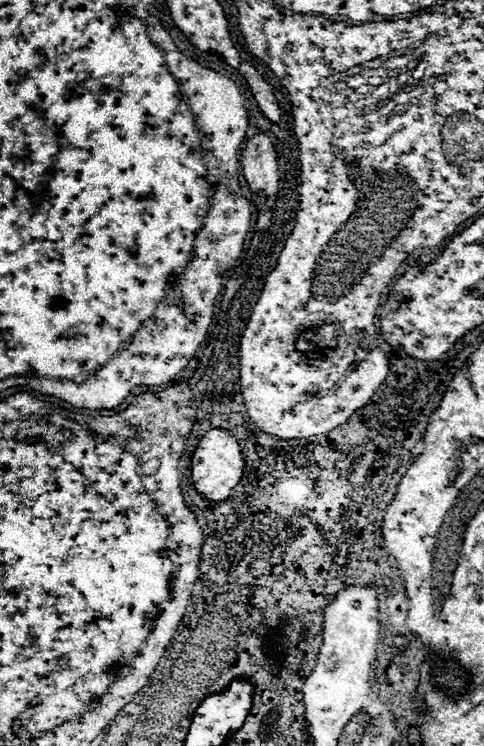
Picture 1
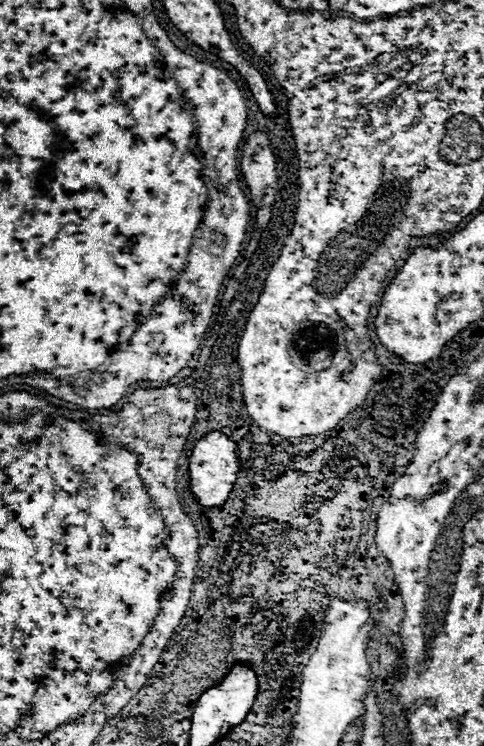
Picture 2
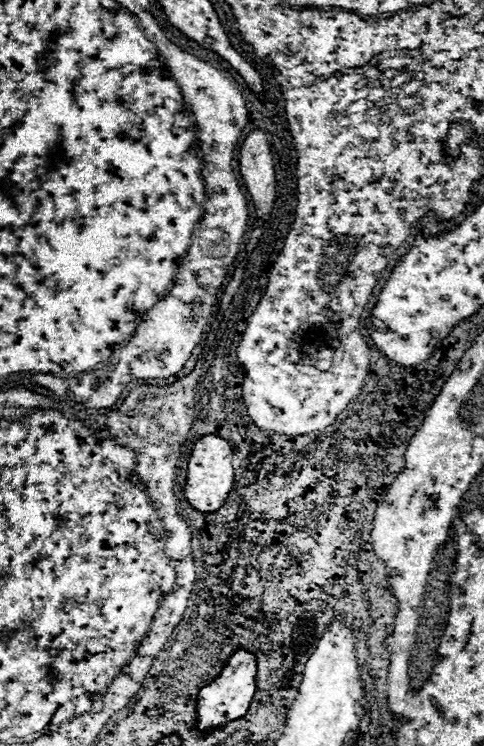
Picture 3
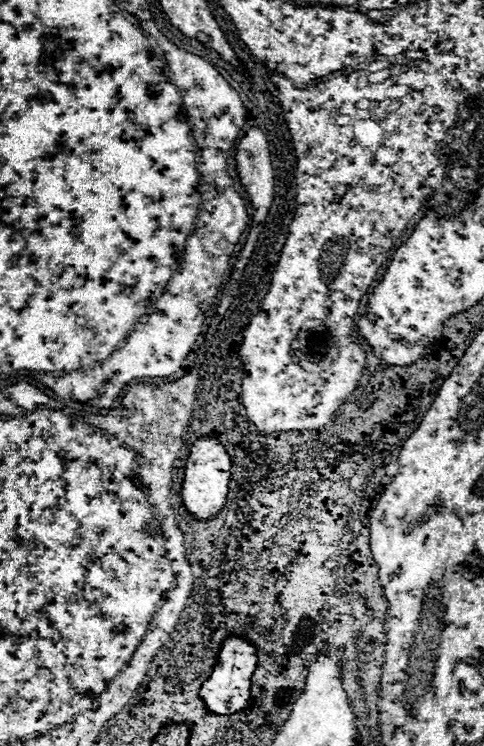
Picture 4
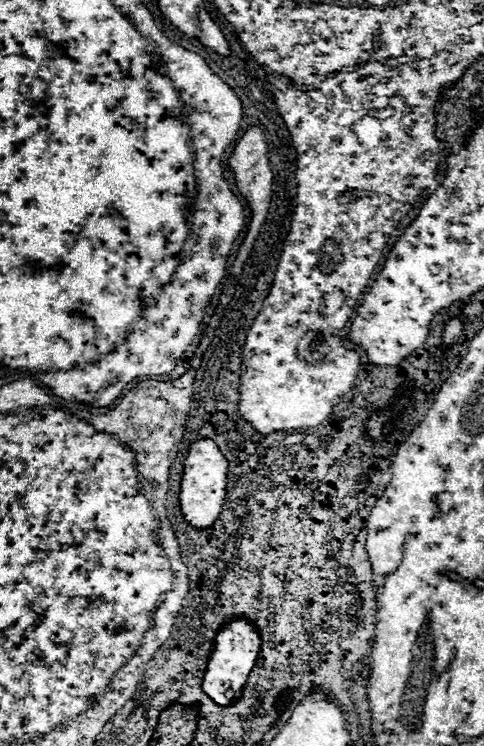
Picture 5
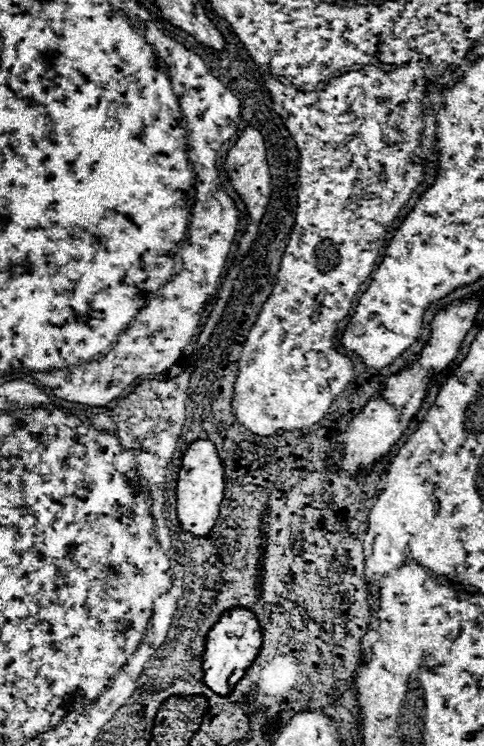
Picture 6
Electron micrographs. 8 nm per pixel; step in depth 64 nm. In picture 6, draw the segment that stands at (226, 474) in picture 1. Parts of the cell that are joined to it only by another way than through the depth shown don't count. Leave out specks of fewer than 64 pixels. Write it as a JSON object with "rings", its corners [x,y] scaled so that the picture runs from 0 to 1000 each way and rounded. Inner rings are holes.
{"rings":[[[405,590],[388,598],[376,614],[376,627],[368,633],[368,654],[364,654],[364,689],[384,713],[397,718],[426,718],[450,689],[455,689],[455,676],[463,668],[463,649],[459,649],[459,622],[446,606],[446,598],[434,590]]]}

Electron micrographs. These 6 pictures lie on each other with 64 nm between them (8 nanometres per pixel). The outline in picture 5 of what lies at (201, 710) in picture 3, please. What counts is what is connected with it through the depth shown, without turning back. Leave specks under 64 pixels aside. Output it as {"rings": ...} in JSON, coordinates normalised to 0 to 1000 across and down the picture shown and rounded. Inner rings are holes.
{"rings":[[[492,828],[492,831],[475,831],[467,834],[446,855],[442,855],[442,869],[430,879],[430,890],[426,890],[426,906],[417,914],[417,925],[446,941],[446,944],[475,944],[479,938],[500,933],[500,922],[512,912],[517,898],[525,895],[533,877],[537,877],[537,853],[533,845],[525,842],[525,836],[512,828]]]}

